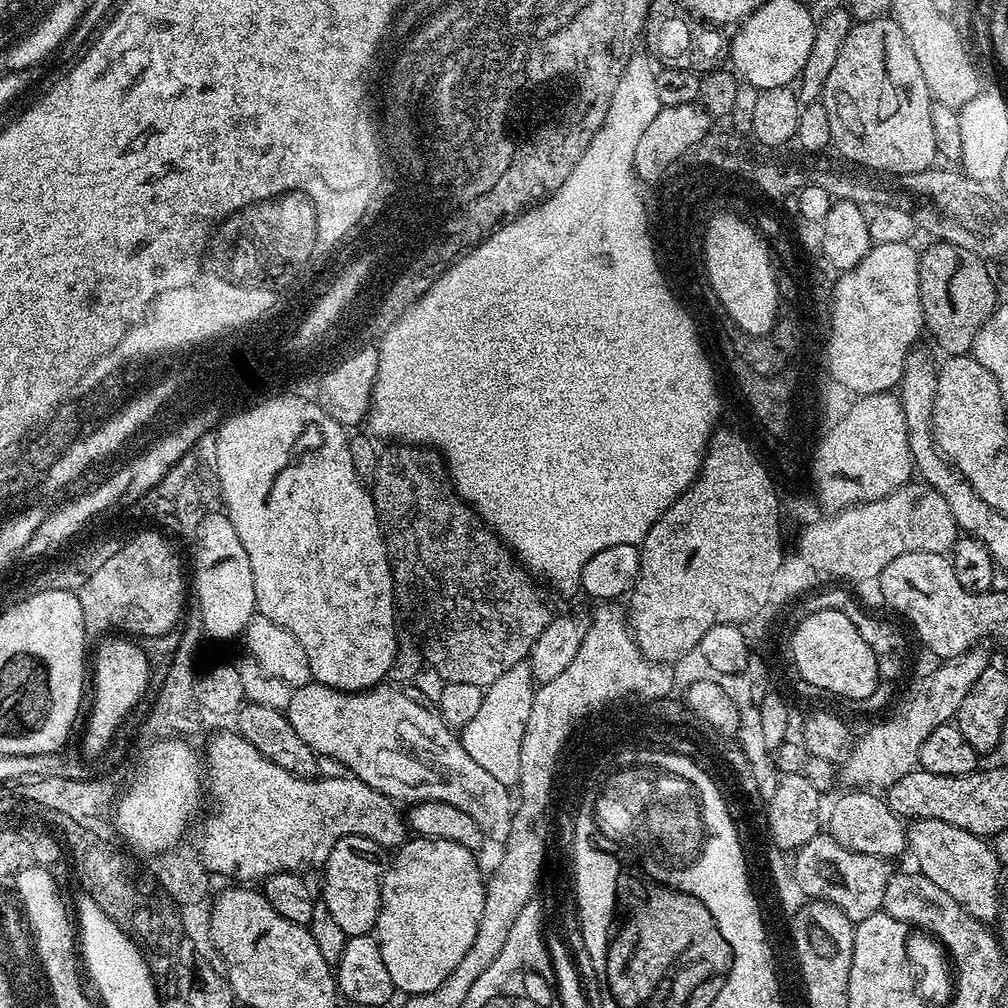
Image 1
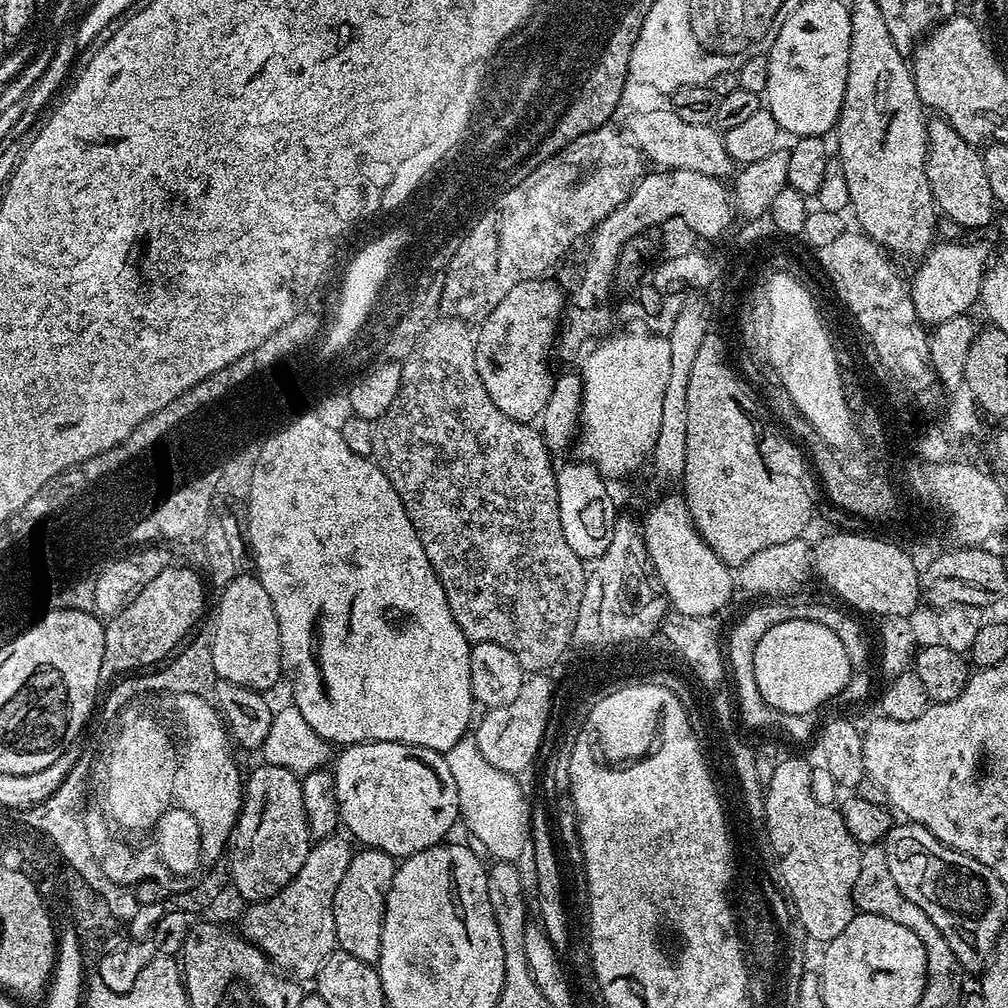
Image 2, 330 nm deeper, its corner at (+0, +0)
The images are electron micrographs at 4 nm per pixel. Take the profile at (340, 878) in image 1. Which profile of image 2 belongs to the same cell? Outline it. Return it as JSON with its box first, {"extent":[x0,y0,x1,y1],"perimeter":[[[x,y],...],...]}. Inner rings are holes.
{"extent":[334,847,397,965],"perimeter":[[[361,847],[353,855],[338,886],[338,894],[334,894],[334,930],[339,951],[354,954],[354,958],[362,958],[367,964],[379,965],[384,907],[397,867],[394,857],[377,848]]]}

